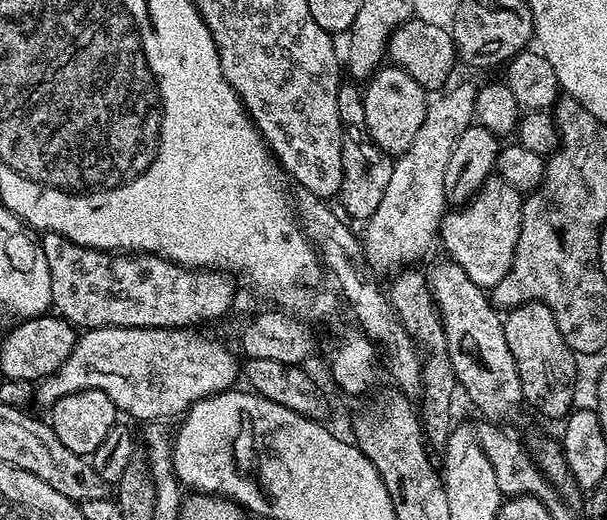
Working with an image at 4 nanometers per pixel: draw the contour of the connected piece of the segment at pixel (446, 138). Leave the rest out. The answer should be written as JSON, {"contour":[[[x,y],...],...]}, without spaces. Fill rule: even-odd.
{"contour":[[[465,81],[443,97],[430,100],[429,110],[419,127],[411,147],[394,160],[391,183],[379,203],[379,211],[364,222],[363,257],[374,274],[396,274],[412,266],[438,240],[441,218],[447,212],[443,175],[447,175],[447,162],[451,160],[451,147],[459,135],[475,121],[475,99],[478,86]]]}

